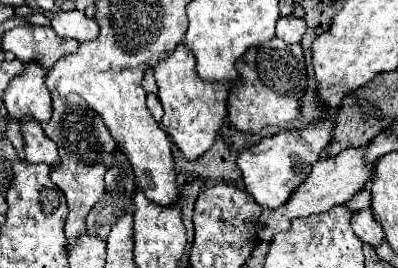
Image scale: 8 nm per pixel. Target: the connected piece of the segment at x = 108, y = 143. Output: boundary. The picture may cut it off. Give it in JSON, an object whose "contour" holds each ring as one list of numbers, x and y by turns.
{"contour":[[52,94,52,118,42,124,44,132,48,138,52,138,58,144,60,152,60,166,52,168,52,182,64,192,68,200,68,220,66,220,66,242,68,250,78,242,82,232,86,230,84,220,92,206,106,194,106,184,104,176,114,164,114,150,116,142,112,140,108,128,104,126,102,116,94,112,86,100,82,100,78,94,66,96,66,100,60,102,60,96]]}

